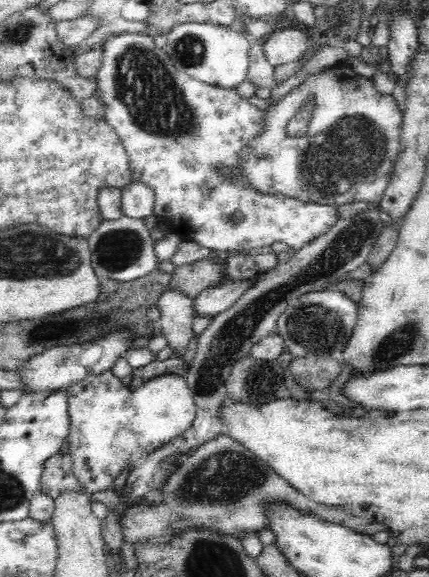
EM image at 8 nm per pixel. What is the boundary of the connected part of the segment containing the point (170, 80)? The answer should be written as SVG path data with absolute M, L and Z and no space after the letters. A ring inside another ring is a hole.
M145 32L113 33L102 40L100 44L102 44L102 51L100 51L100 69L98 69L98 73L96 73L97 89L94 90L91 96L102 102L102 106L104 106L103 119L117 132L122 146L125 147L126 155L129 156L130 182L140 182L152 189L154 192L153 215L157 217L160 224L164 225L164 229L169 229L169 233L177 234L181 236L183 240L193 241L206 249L216 251L237 251L241 253L248 251L248 249L270 247L272 243L276 243L276 241L285 243L288 245L288 248L293 247L298 251L310 240L328 233L330 228L334 227L334 224L339 220L338 216L336 216L336 207L327 206L326 204L310 203L298 198L294 199L291 196L285 196L281 193L274 195L260 193L252 189L249 183L246 182L246 173L243 171L242 164L240 163L240 152L244 145L251 142L253 138L257 138L264 129L263 111L257 106L250 104L248 98L240 97L240 95L236 93L235 88L226 89L211 86L197 79L192 79L184 72L178 71L165 50L158 48L156 44L154 44L154 38L150 37ZM236 213L241 214L241 219L238 222L233 221L233 217Z

